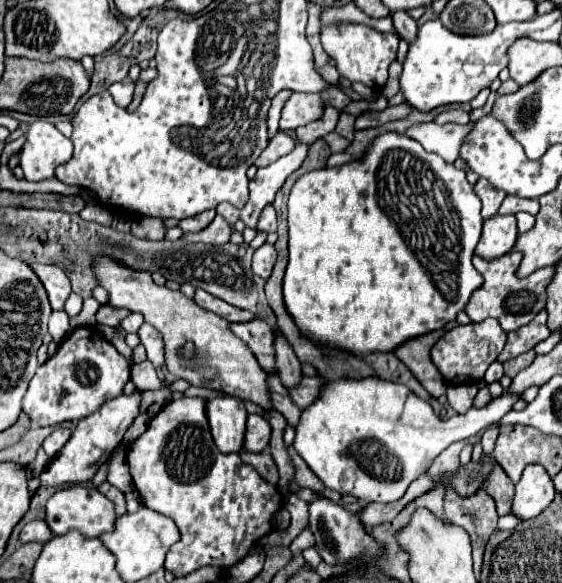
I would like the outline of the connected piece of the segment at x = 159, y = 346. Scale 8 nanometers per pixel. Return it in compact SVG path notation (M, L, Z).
M143 324L137 334L141 338L141 344L147 348L147 358L153 362L155 368L161 368L163 366L163 352L165 352L161 334L151 324Z

